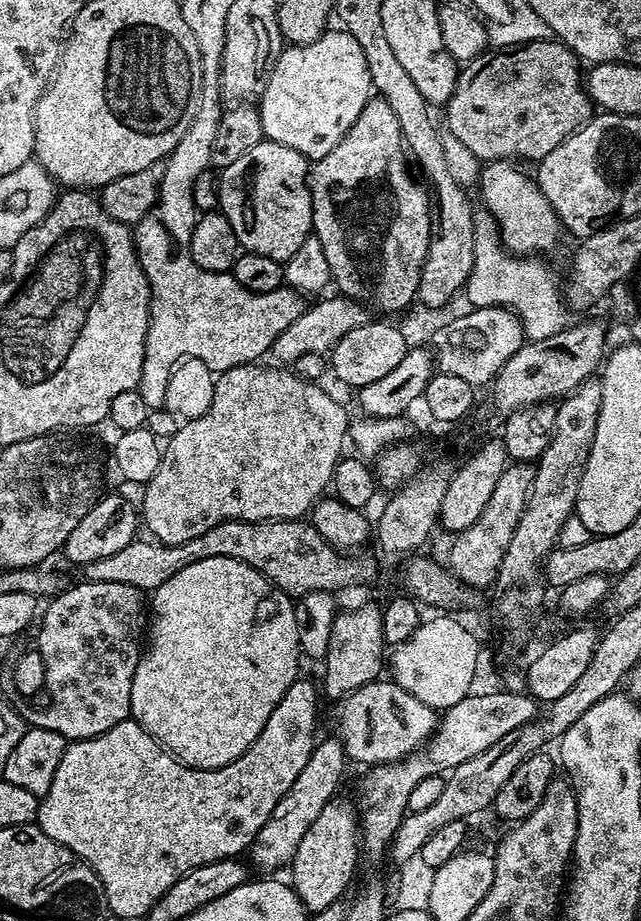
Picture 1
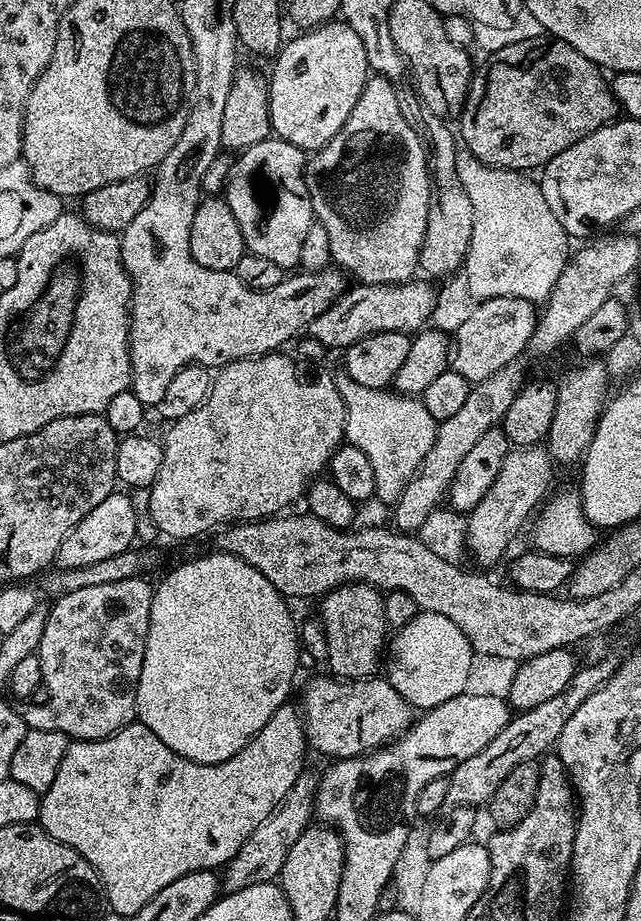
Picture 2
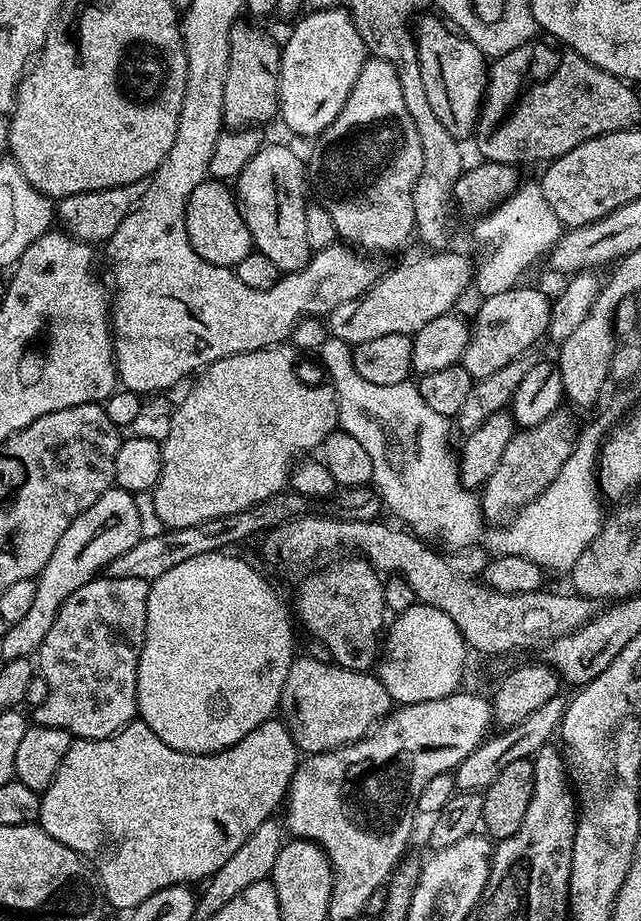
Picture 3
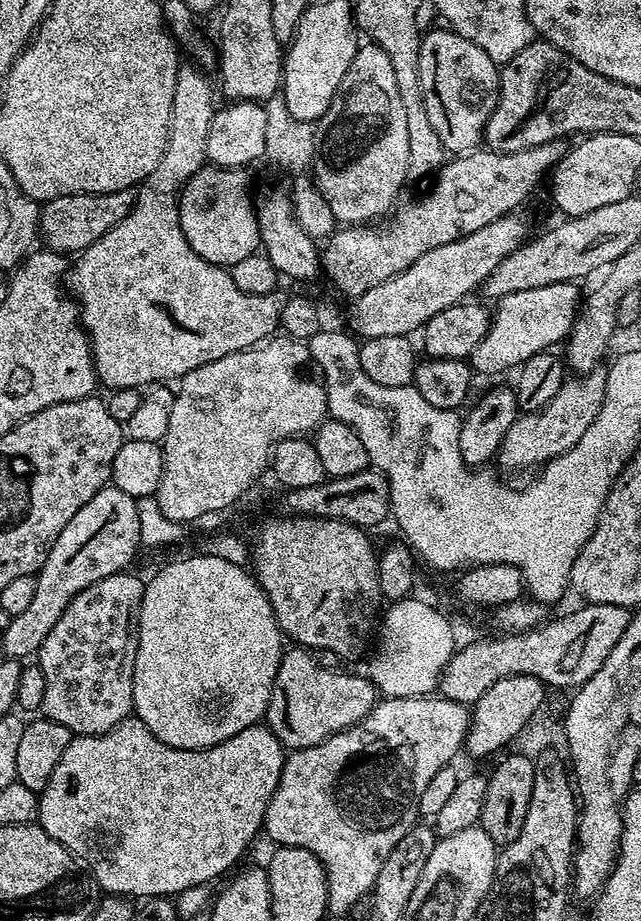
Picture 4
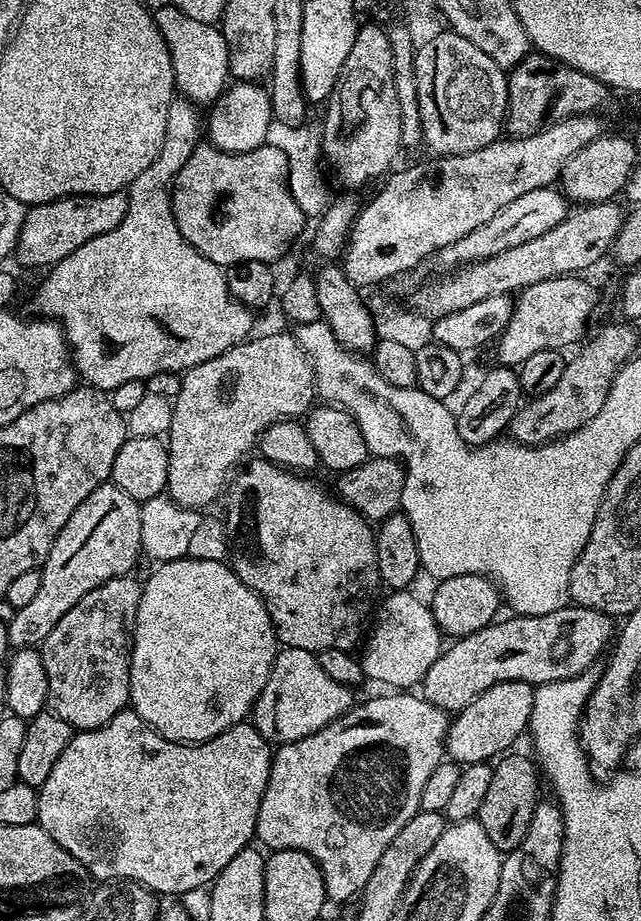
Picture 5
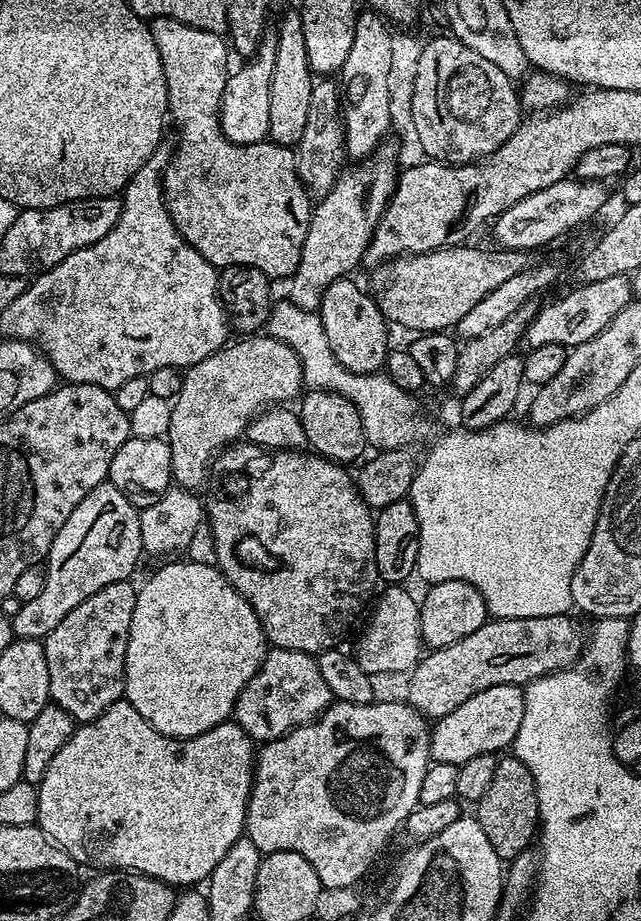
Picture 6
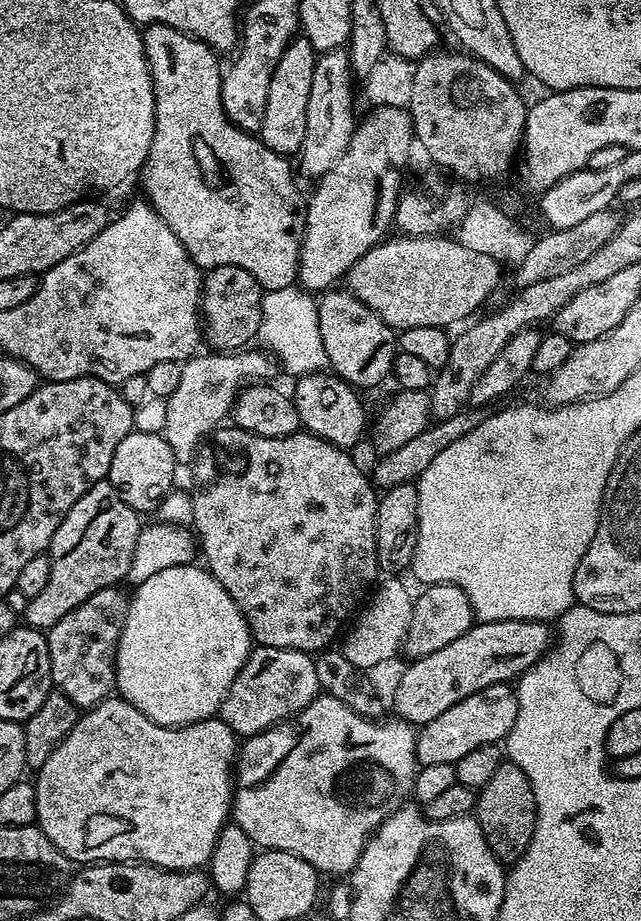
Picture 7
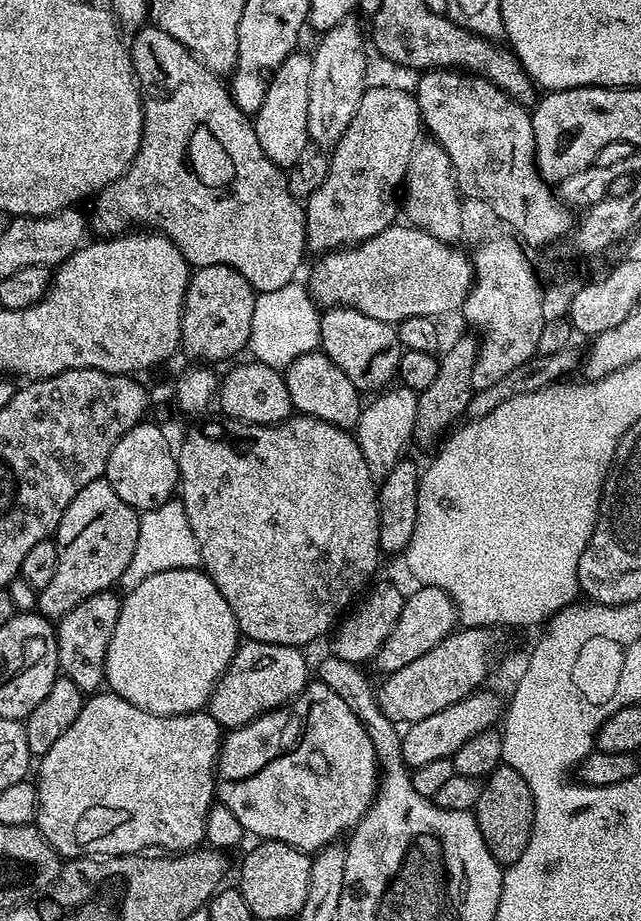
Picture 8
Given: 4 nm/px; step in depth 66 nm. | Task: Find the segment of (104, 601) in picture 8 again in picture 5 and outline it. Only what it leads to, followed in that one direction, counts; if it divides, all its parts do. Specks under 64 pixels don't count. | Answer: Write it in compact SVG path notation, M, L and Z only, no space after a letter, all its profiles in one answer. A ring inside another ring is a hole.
M119 576L90 590L86 598L66 610L58 626L39 645L48 679L47 707L76 732L94 730L129 707L132 635L142 587L134 577Z

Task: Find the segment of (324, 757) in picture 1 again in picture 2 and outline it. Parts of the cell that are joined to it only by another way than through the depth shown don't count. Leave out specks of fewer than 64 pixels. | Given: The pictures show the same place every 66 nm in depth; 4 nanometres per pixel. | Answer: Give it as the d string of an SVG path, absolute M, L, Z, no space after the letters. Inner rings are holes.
M310 770L301 772L294 786L287 791L285 798L278 802L269 816L265 817L261 825L246 838L246 842L239 847L238 852L228 861L222 872L221 889L225 893L237 892L246 886L271 883L280 874L286 855L290 847L294 846L305 828L311 823L314 807L317 782L319 777Z

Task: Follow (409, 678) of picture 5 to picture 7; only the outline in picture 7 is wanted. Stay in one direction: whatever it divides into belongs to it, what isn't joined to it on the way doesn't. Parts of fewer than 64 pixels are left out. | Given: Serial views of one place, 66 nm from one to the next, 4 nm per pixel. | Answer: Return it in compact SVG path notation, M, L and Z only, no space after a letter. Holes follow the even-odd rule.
M384 578L379 581L378 587L371 593L370 599L367 601L368 609L364 613L361 611L355 617L354 623L347 629L346 635L343 637L344 645L342 651L346 658L350 658L350 662L354 662L354 666L365 670L373 670L379 664L384 664L387 660L392 660L397 655L401 655L404 640L408 637L408 631L412 625L412 602L413 593L408 593L408 588L403 584L400 578Z

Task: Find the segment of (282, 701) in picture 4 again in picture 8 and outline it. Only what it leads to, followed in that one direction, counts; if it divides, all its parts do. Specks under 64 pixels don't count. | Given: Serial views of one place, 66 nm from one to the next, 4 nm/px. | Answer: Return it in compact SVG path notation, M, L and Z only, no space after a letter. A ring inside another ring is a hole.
M245 639L237 647L236 653L228 663L228 668L225 669L220 676L220 680L214 686L212 696L208 699L206 710L212 715L214 722L220 724L221 729L231 730L246 726L254 718L258 718L267 712L272 712L275 708L281 708L288 701L293 700L310 683L310 664L308 668L308 660L303 656L304 654L298 648Z

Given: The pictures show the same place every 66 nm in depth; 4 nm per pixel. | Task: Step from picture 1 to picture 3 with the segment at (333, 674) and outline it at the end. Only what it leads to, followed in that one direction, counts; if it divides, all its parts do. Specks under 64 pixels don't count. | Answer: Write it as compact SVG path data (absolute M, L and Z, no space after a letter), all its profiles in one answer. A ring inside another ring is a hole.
M340 558L335 562L321 567L319 570L303 577L303 579L301 579L297 584L300 585L296 588L296 608L294 604L294 616L298 621L299 627L301 624L301 626L309 632L307 635L311 637L311 639L322 642L322 646L326 646L326 650L330 650L333 661L339 664L341 668L349 668L355 672L363 672L371 669L373 665L377 663L378 653L382 648L382 633L386 628L386 619L384 620L384 616L386 617L386 609L384 607L384 580L382 579L381 573L377 572L376 569L363 558Z

